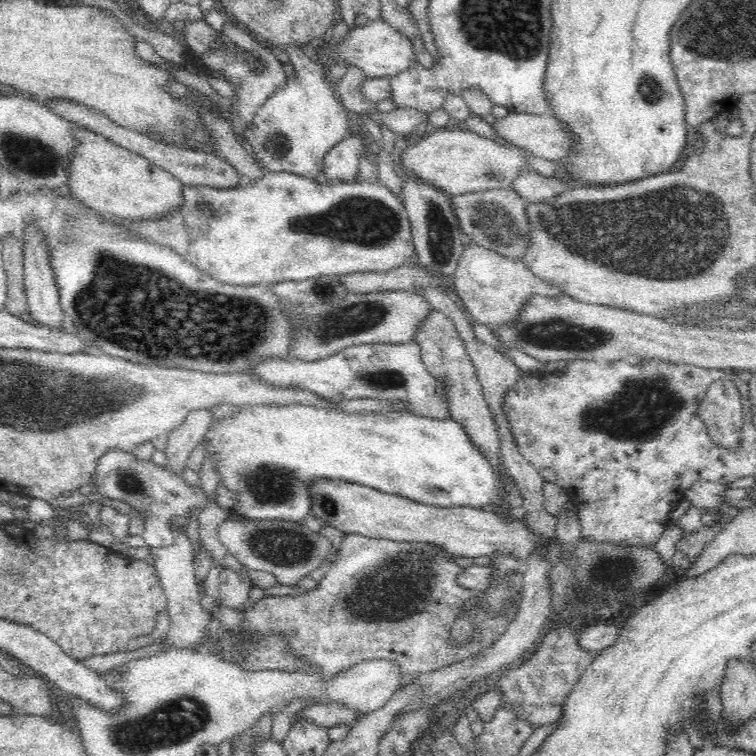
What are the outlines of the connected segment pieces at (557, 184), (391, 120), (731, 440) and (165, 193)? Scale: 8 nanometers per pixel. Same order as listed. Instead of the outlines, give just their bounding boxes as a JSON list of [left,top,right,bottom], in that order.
[[511,168,570,205],[368,107,428,137],[699,379,743,450],[68,130,184,220]]

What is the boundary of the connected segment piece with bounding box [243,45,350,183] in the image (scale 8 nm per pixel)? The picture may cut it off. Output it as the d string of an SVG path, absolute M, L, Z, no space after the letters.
M304 45L302 47L289 47L285 50L294 69L294 78L288 80L288 84L280 87L273 92L262 106L256 110L256 116L252 118L252 124L244 130L243 142L255 159L255 164L266 168L273 173L282 171L291 172L303 177L308 177L320 183L331 182L331 180L322 170L323 160L326 154L344 141L348 136L348 110L341 103L341 99L335 92L335 86L332 86L325 77L325 69L320 63L311 61L304 54Z

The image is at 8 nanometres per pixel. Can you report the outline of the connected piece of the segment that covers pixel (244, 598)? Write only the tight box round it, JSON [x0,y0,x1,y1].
[219,568,254,610]

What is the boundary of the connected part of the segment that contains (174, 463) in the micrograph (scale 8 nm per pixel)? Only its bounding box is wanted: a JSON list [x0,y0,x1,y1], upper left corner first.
[164,409,215,474]

